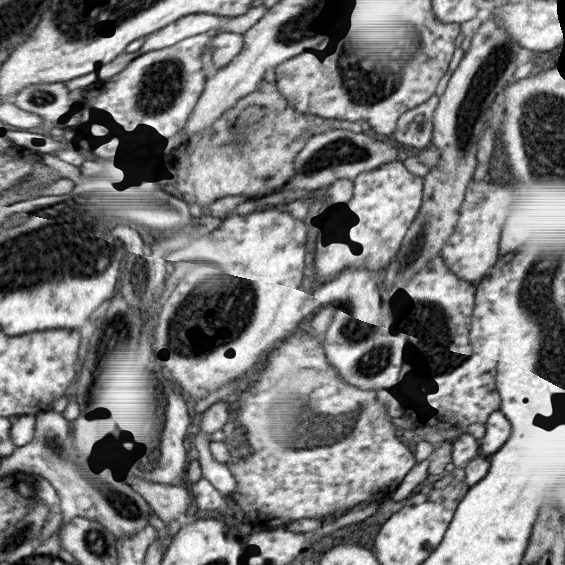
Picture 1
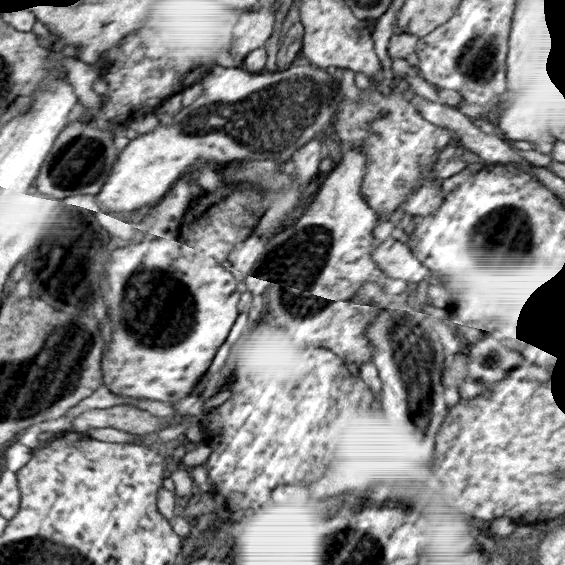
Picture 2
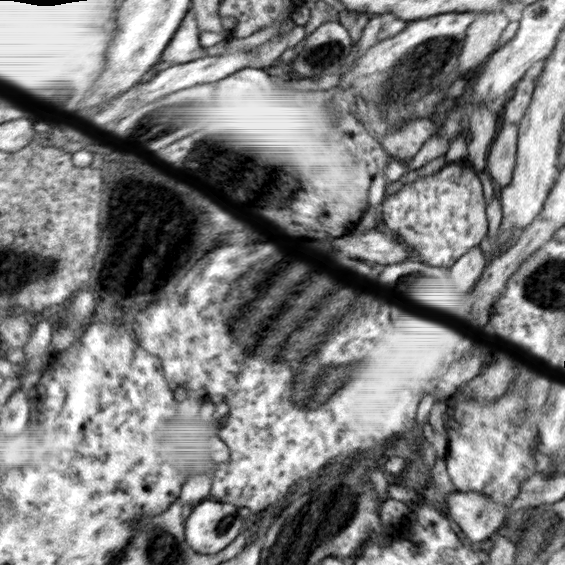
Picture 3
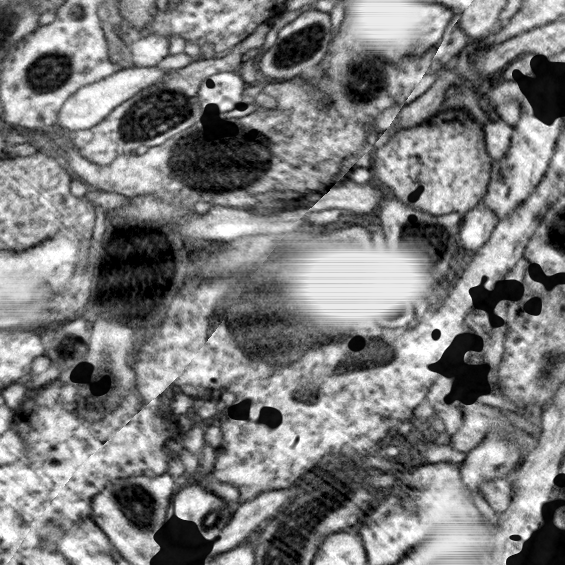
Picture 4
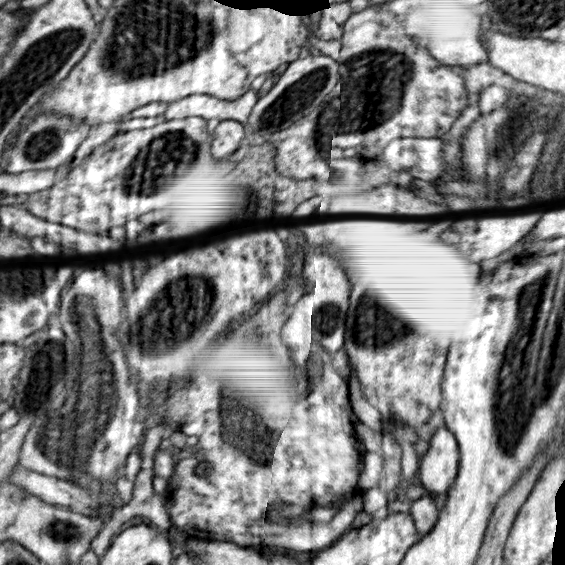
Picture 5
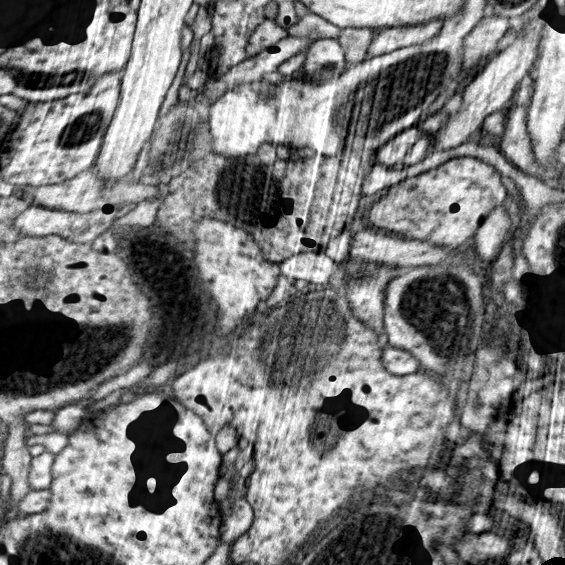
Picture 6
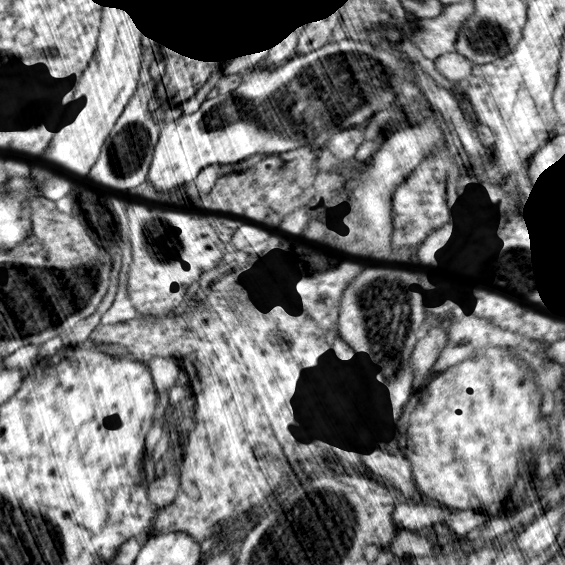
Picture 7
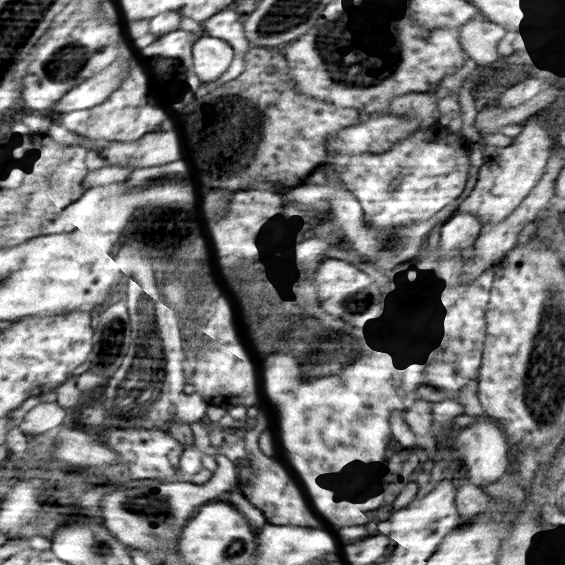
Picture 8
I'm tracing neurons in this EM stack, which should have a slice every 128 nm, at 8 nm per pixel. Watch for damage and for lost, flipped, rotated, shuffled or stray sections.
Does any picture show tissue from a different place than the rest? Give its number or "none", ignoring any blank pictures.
none

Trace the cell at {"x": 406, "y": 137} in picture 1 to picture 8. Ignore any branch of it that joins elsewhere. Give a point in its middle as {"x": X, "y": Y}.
{"x": 422, "y": 105}

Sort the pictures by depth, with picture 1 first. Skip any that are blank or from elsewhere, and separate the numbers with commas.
1, 5, 8, 4, 3, 6, 7, 2

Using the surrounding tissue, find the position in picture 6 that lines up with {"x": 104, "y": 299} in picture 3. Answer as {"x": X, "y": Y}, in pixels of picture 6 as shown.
{"x": 148, "y": 372}

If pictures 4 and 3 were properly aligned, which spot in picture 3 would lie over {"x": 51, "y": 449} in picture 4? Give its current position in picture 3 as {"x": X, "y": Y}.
{"x": 81, "y": 452}

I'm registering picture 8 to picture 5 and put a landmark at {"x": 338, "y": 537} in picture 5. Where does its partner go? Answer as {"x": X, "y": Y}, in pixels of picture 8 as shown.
{"x": 384, "y": 554}

